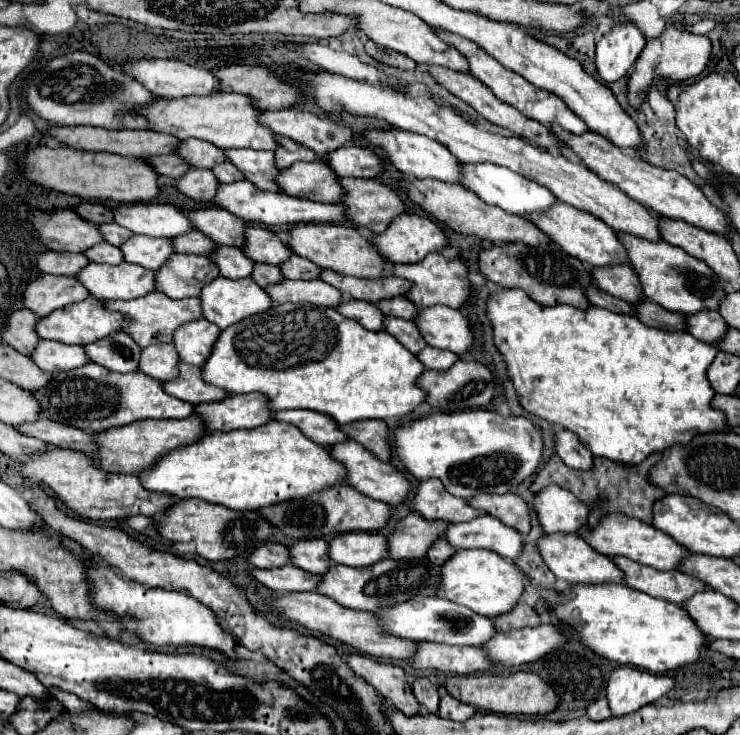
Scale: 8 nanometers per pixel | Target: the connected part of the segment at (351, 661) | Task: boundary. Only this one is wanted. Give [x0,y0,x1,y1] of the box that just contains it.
[347,654,419,716]

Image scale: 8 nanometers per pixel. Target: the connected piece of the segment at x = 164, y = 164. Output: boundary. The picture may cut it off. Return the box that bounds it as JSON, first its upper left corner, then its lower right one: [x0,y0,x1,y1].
[147,154,191,180]

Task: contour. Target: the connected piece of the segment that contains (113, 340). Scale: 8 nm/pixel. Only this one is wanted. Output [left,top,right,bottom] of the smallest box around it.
[85,332,141,372]

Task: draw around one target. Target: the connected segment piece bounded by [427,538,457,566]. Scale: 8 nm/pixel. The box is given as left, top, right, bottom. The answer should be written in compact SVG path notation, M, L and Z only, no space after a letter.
M439 538L427 552L427 558L437 564L437 566L443 566L457 550L453 550L453 546L449 546L449 542L445 542L445 538Z

